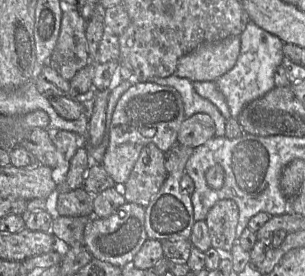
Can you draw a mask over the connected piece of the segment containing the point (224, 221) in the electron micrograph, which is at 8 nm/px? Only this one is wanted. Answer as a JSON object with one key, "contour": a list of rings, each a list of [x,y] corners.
{"contour":[[[230,199],[220,200],[216,204],[214,204],[205,218],[205,223],[207,224],[209,235],[211,238],[211,247],[217,249],[220,252],[220,258],[221,253],[230,252],[232,250],[233,245],[236,242],[235,237],[238,220],[239,220],[238,206],[233,200]]]}

